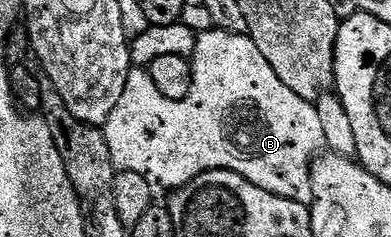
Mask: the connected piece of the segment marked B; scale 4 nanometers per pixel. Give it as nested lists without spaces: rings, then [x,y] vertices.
[[[213,27],[211,31],[204,33],[201,31],[196,37],[196,52],[190,57],[194,70],[194,86],[190,86],[190,94],[185,100],[171,100],[158,94],[158,86],[154,86],[150,74],[143,67],[133,67],[129,72],[126,78],[126,90],[122,90],[122,99],[118,101],[118,106],[114,106],[114,111],[110,113],[108,121],[102,125],[114,167],[122,172],[142,174],[142,178],[149,180],[157,189],[168,188],[167,190],[186,186],[186,182],[198,178],[198,174],[203,172],[225,168],[231,172],[242,174],[242,178],[254,182],[254,186],[258,186],[270,194],[290,198],[299,204],[311,205],[312,161],[316,159],[326,144],[322,134],[322,121],[318,119],[315,103],[302,98],[294,90],[290,90],[290,86],[286,86],[286,82],[282,82],[282,78],[278,78],[278,74],[274,74],[274,66],[270,66],[270,62],[266,62],[266,58],[262,58],[262,50],[258,50],[258,46],[253,42],[251,36],[242,32],[225,32],[224,29],[217,27]]]

